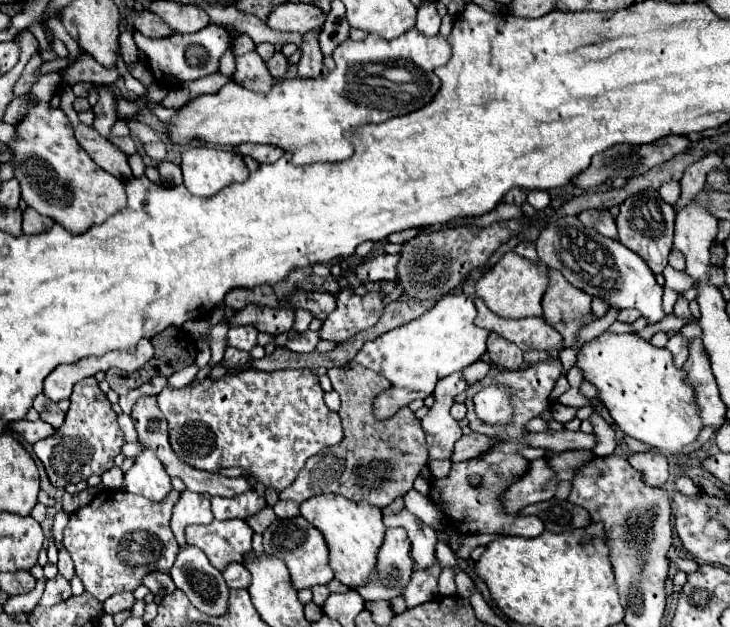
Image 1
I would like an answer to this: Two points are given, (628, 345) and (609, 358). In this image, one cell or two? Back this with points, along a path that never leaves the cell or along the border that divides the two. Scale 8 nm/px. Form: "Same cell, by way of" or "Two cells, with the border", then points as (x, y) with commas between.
Same cell, by way of (618, 349)

